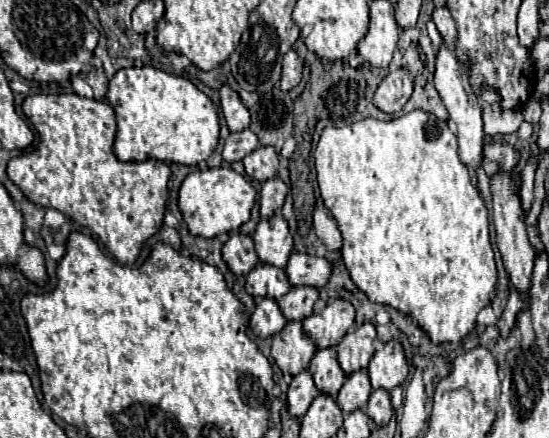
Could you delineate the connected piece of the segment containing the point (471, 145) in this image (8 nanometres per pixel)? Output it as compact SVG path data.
M442 42L440 50L436 54L436 72L434 72L434 86L448 110L448 116L458 126L458 154L460 160L474 170L482 162L482 144L484 144L484 132L482 132L482 106L478 104L478 96L474 96L470 82L466 80L466 74L462 72L462 66L458 64L452 50Z

